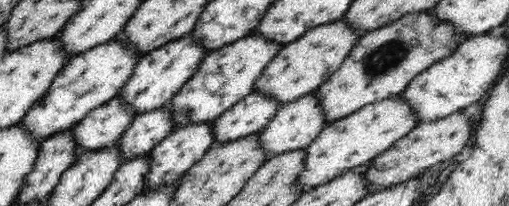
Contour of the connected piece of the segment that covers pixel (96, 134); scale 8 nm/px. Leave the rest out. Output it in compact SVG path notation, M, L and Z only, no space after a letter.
M117 94L103 106L91 110L74 127L79 152L101 150L117 144L122 135L134 124L138 112Z

